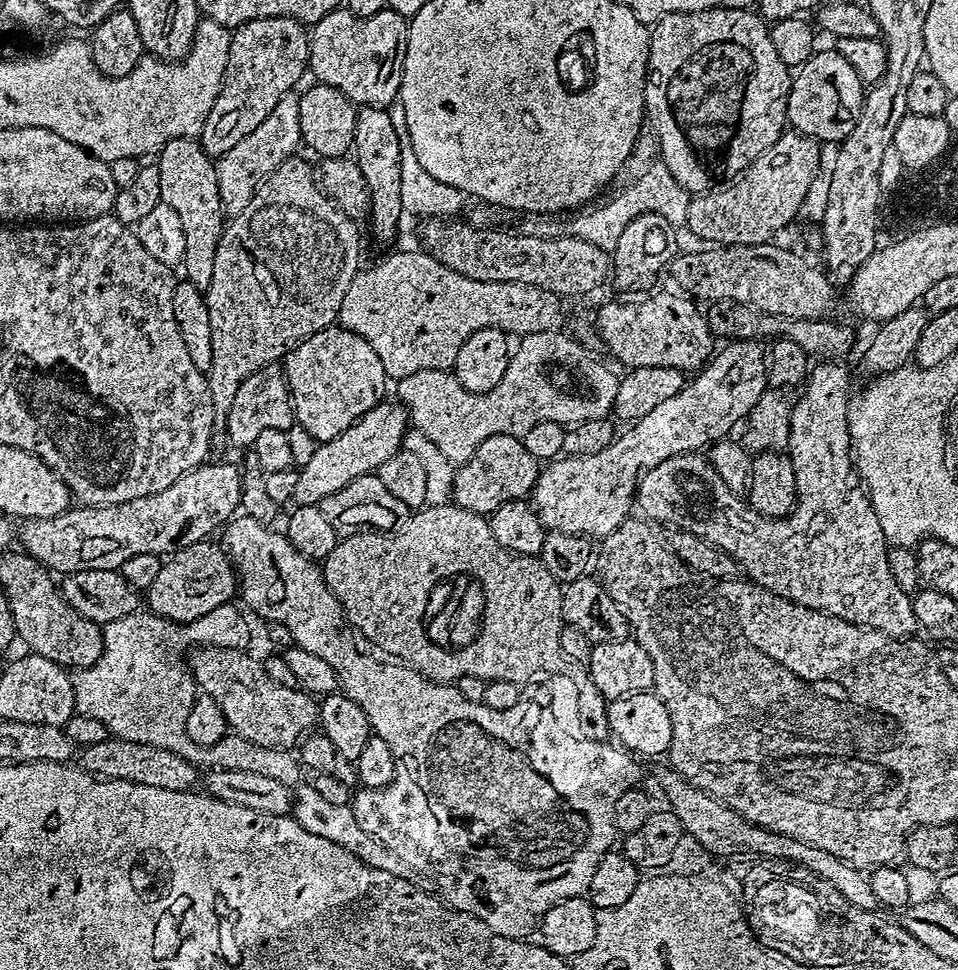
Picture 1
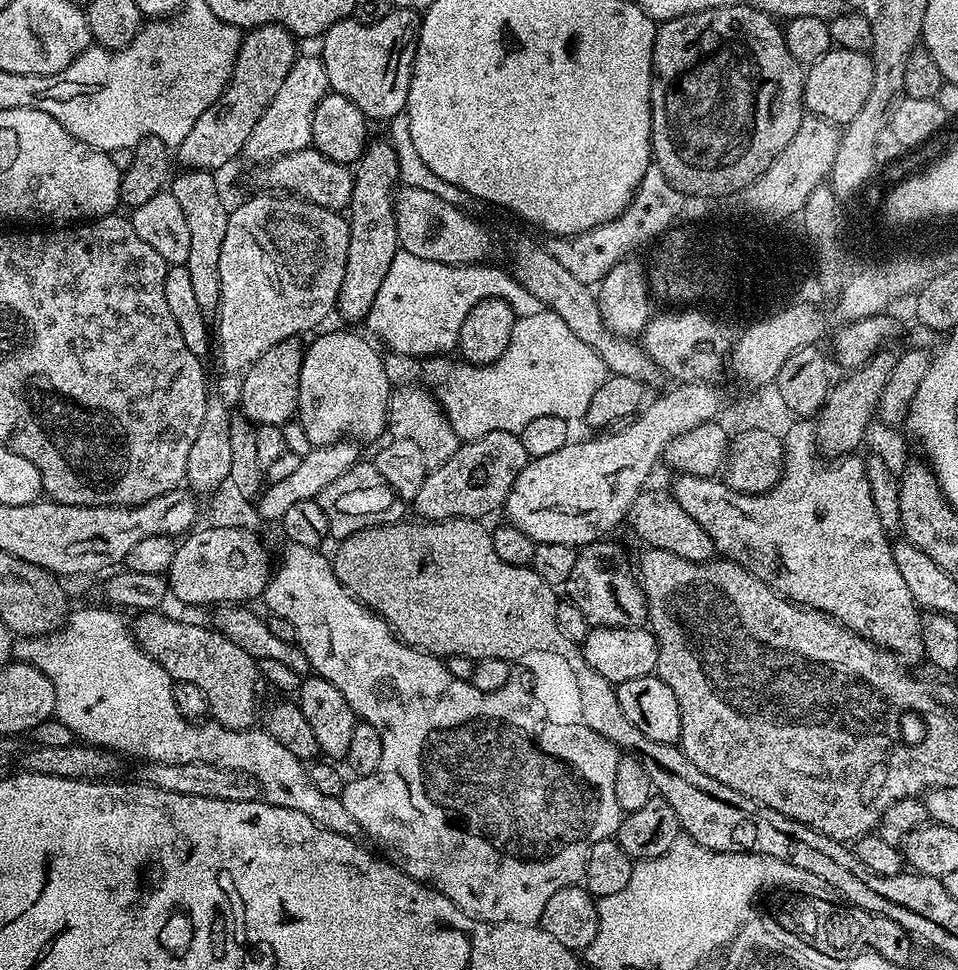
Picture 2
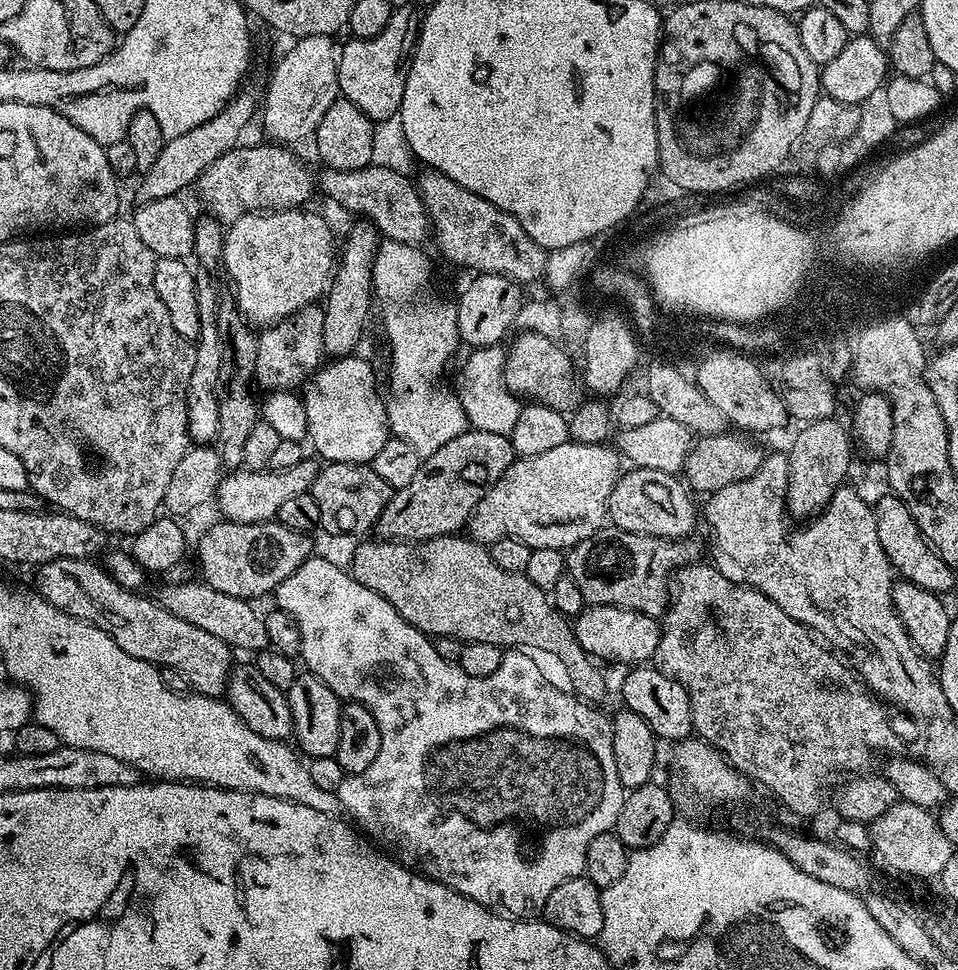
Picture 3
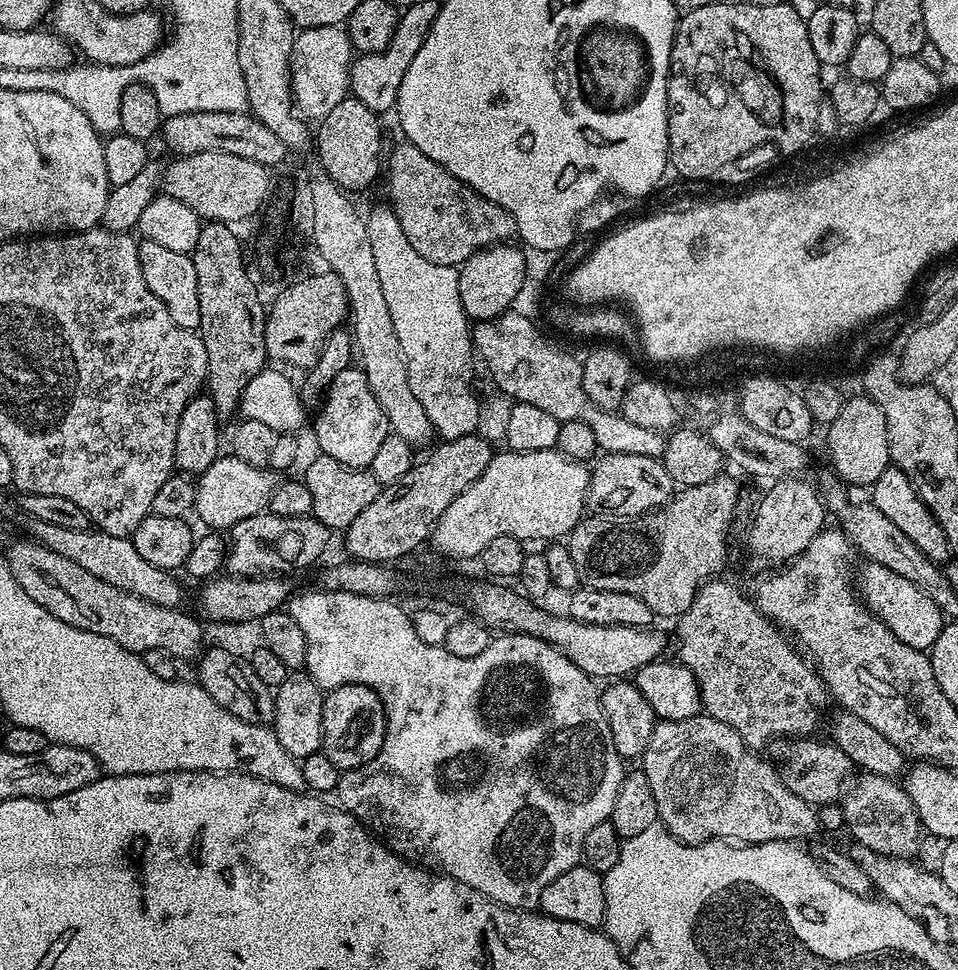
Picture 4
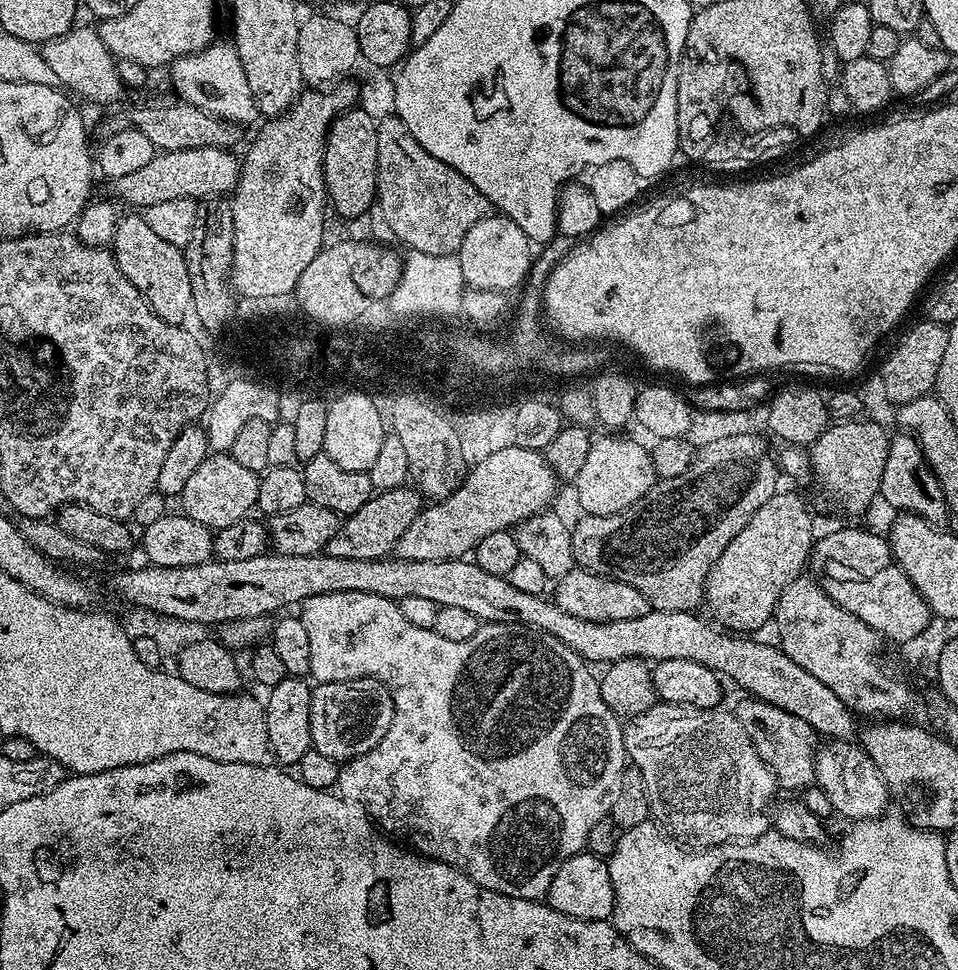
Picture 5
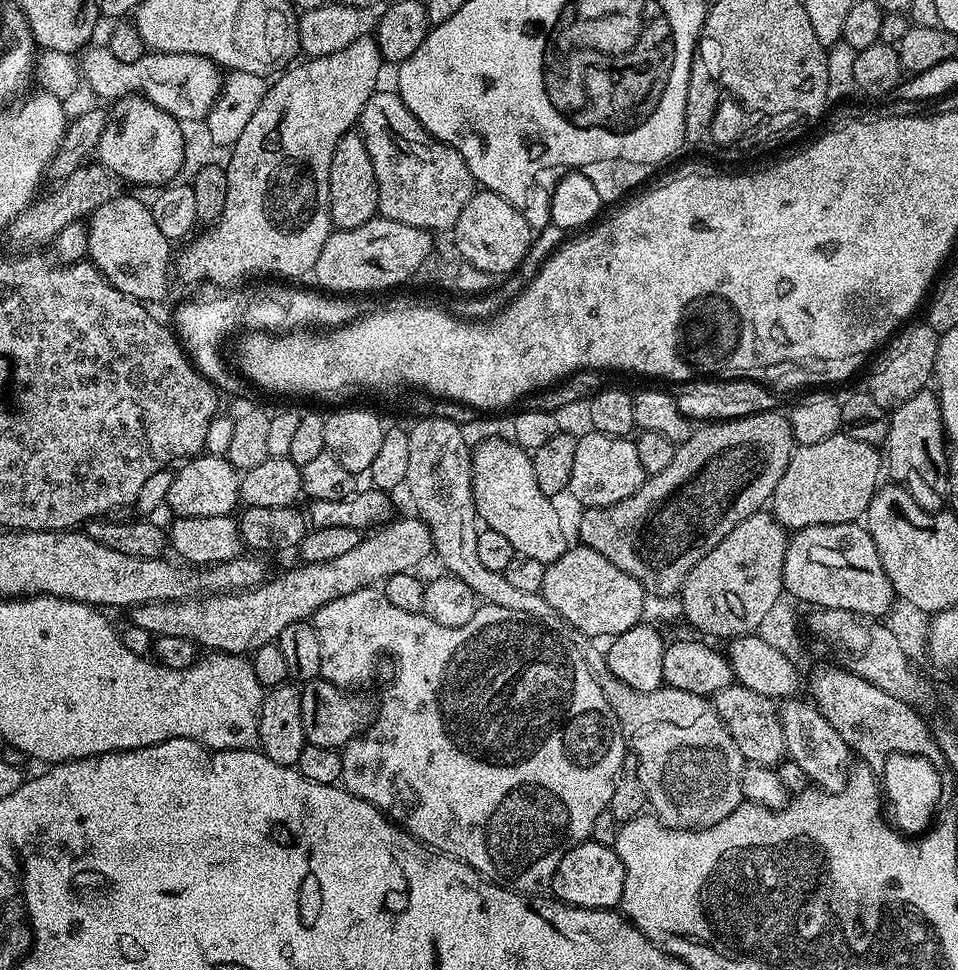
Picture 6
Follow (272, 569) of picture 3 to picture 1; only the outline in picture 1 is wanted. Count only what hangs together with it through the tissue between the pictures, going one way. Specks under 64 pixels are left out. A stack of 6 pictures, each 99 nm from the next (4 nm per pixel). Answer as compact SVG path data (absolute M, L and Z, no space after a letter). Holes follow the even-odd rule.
M211 539L199 540L197 544L171 553L161 563L158 578L146 589L147 611L174 624L189 624L202 618L202 614L210 614L210 610L229 603L237 595L238 573L223 547L212 543Z

